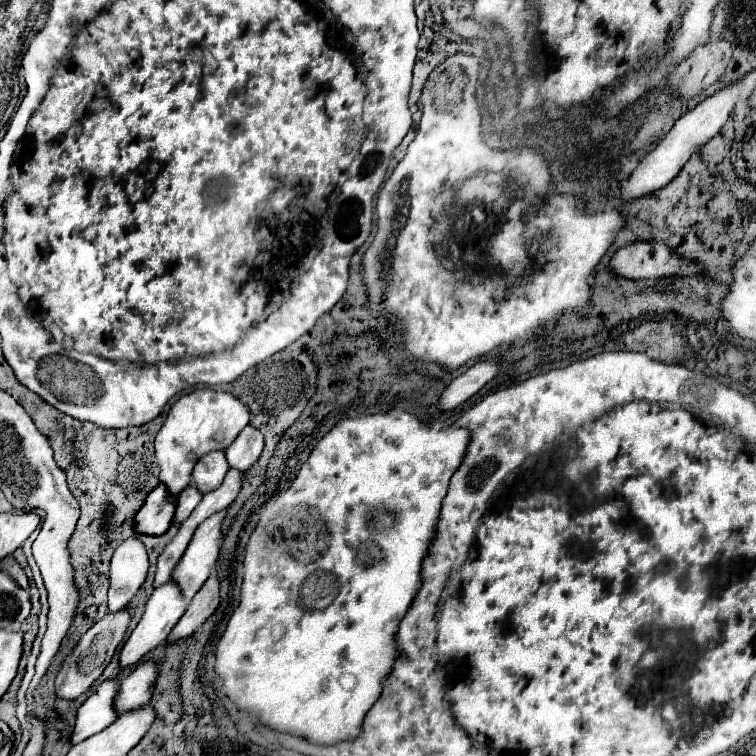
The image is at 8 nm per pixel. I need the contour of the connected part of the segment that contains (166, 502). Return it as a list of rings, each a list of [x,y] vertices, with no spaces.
[[[163,484],[153,488],[145,498],[141,510],[135,516],[135,532],[147,536],[159,536],[167,532],[175,514],[175,498]]]

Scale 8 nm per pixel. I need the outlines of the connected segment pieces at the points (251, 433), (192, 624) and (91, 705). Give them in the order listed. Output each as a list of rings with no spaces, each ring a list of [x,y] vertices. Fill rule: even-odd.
[[[249,424],[241,430],[237,440],[225,450],[225,456],[231,468],[243,472],[257,462],[261,452],[263,452],[263,434]]]
[[[213,574],[203,584],[203,588],[195,594],[195,598],[191,600],[187,612],[175,624],[175,628],[171,630],[165,644],[175,644],[175,642],[181,642],[185,638],[191,638],[197,632],[197,628],[217,610],[217,606],[219,606],[219,580]]]
[[[109,680],[103,682],[93,696],[89,696],[81,708],[77,710],[77,722],[75,728],[71,732],[71,744],[79,744],[83,740],[87,740],[89,736],[97,734],[99,730],[107,728],[117,714],[113,712],[111,704],[113,704],[113,696],[117,692],[119,682],[117,680]]]

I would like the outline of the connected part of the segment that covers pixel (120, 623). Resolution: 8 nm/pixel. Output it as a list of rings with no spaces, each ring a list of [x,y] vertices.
[[[127,608],[119,610],[119,612],[109,612],[109,616],[105,616],[105,620],[101,620],[99,624],[93,624],[83,638],[79,640],[79,644],[71,650],[71,654],[65,658],[57,678],[55,678],[55,694],[61,700],[75,700],[79,698],[83,692],[87,692],[91,688],[91,684],[101,676],[101,672],[105,670],[105,666],[111,662],[127,626],[131,622],[131,614],[127,612]]]

